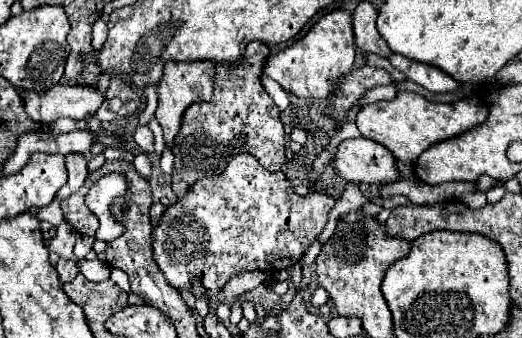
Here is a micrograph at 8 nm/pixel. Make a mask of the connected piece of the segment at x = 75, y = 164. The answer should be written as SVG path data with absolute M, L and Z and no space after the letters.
M81 154L65 156L65 160L67 160L69 180L67 180L67 184L57 192L57 198L59 198L59 200L65 200L65 198L69 198L73 192L77 192L77 190L83 186L85 178L87 178L87 162L85 162L85 158L83 158Z

